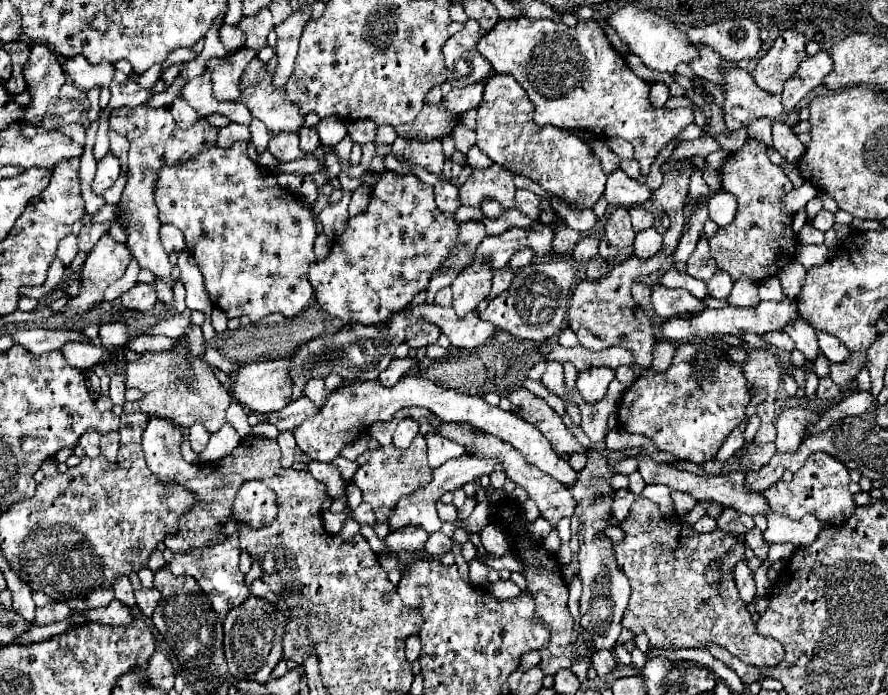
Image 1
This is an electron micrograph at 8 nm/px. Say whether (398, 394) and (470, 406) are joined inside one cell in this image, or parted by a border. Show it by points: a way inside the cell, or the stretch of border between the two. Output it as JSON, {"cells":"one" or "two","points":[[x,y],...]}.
{"cells":"one","points":[[434,398]]}

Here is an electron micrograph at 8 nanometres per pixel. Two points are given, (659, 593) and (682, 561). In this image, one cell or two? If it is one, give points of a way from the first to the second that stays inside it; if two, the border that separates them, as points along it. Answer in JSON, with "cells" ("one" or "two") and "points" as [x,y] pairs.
{"cells":"one","points":[[667,596]]}

